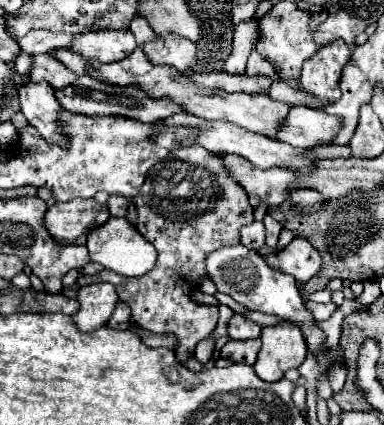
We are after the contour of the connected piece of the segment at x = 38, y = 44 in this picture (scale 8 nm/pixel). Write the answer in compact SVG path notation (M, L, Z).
M37 29L37 31L31 31L25 37L17 39L17 43L29 55L49 53L51 49L69 47L73 43L73 33L67 33L67 31L53 33L53 31L47 31L47 29Z

